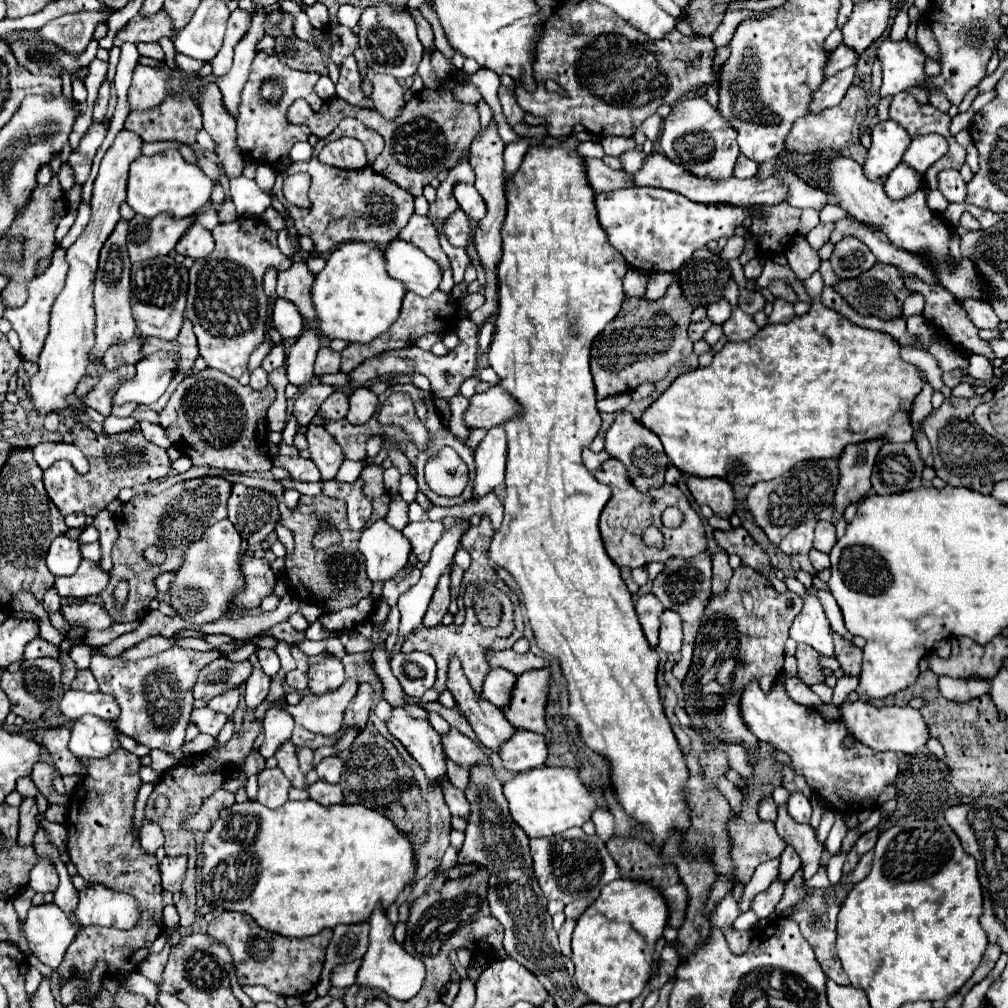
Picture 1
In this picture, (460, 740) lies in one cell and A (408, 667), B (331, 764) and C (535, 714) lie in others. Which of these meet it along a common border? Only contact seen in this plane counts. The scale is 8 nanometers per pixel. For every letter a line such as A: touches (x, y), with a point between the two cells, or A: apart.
A: apart
B: apart
C: apart

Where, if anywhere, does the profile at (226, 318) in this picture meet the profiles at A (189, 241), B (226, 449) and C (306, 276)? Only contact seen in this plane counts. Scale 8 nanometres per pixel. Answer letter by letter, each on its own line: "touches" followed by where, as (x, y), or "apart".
A: touches (213, 248)
B: touches (222, 371)
C: touches (287, 268)

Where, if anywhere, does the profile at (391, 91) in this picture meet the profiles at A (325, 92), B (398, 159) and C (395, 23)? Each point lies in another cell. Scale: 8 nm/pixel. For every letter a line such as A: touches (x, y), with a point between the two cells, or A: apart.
A: apart
B: touches (388, 119)
C: touches (382, 74)

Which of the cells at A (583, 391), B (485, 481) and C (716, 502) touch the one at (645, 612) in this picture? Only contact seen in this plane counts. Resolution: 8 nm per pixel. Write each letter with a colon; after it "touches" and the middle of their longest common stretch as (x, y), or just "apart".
A: touches (641, 627)
B: apart
C: apart

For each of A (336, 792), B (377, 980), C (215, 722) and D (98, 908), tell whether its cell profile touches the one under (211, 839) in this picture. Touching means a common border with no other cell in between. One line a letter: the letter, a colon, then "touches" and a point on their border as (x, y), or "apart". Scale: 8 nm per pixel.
A: touches (323, 804)
B: touches (376, 907)
C: apart
D: apart

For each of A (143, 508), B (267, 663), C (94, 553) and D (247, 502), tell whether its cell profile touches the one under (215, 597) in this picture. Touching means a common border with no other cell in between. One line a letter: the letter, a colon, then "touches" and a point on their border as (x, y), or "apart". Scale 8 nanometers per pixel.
A: touches (195, 540)
B: apart
C: apart
D: touches (239, 535)

